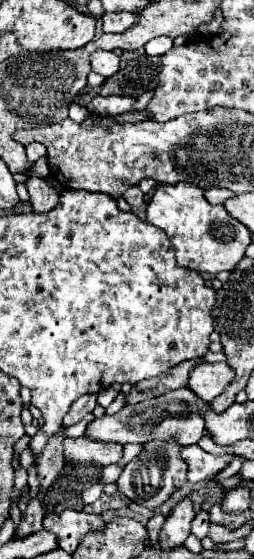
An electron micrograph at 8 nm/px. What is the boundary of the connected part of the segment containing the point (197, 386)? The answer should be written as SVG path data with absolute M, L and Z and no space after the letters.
M202 362L190 372L188 388L204 402L212 402L212 398L216 398L226 390L226 386L232 382L234 376L236 374L232 374L232 368L226 362L216 364Z

